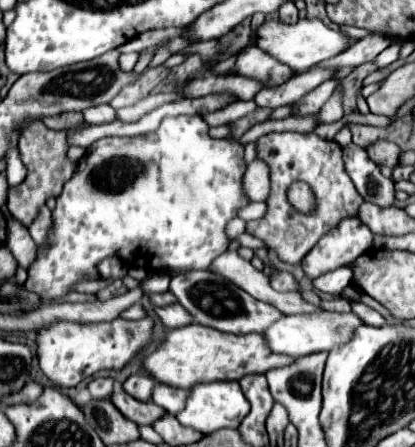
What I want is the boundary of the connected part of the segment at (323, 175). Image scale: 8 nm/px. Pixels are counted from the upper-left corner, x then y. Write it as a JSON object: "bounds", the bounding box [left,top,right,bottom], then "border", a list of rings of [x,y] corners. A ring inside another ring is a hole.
{"bounds":[247,132,361,264],"border":[[[281,132],[267,134],[257,140],[257,156],[271,166],[271,200],[267,200],[269,212],[257,222],[247,222],[247,232],[261,238],[269,248],[277,250],[283,262],[295,264],[339,222],[345,218],[359,218],[361,194],[355,190],[351,178],[345,172],[341,160],[341,146],[333,140],[321,140],[315,134]],[[293,182],[307,182],[315,196],[315,208],[311,212],[299,212],[287,200],[287,190]]]}

